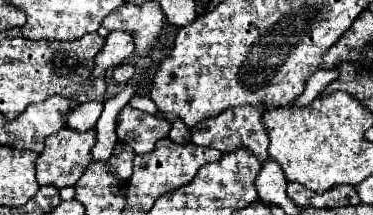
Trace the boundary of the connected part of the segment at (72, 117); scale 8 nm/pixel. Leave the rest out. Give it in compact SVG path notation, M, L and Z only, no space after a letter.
M87 102L87 104L75 106L67 114L65 128L71 128L71 130L77 130L77 132L93 130L95 124L97 124L97 120L99 120L99 116L101 116L101 110L103 110L101 102Z

